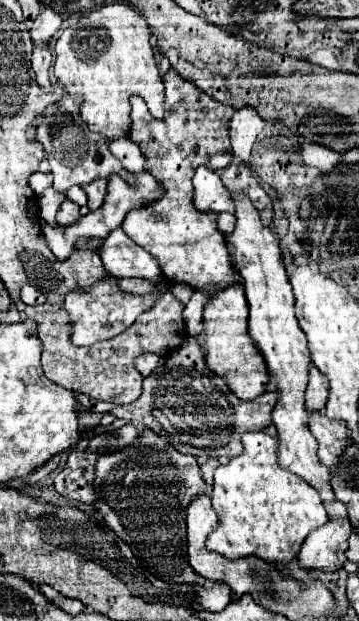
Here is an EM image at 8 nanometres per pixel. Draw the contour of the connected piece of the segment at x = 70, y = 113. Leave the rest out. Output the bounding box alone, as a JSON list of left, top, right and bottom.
[37,92,135,194]

